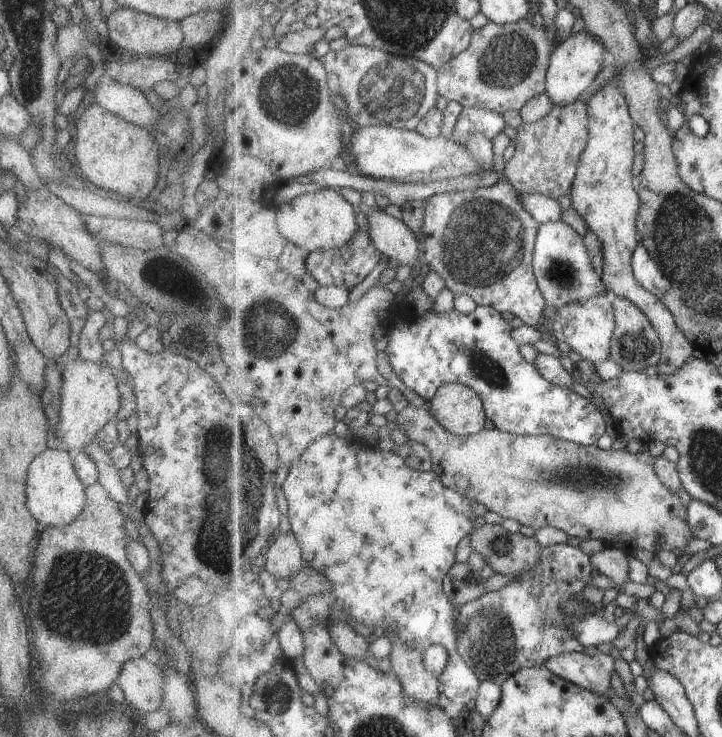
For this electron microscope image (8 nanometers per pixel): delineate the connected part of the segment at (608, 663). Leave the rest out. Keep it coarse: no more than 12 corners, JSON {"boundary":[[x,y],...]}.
{"boundary":[[581,650],[545,665],[569,682],[611,696],[615,658]]}

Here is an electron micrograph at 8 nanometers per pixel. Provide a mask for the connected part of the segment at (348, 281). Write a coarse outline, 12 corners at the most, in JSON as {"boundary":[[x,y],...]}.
{"boundary":[[361,226],[341,249],[307,260],[319,286],[350,292],[382,260]]}

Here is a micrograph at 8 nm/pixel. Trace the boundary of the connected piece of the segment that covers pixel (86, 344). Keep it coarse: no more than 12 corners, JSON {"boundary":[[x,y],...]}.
{"boundary":[[85,306],[78,333],[78,358],[104,363],[99,330],[106,324],[101,311]]}

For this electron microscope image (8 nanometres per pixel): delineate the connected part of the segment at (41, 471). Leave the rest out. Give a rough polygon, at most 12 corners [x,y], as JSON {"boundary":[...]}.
{"boundary":[[47,447],[29,463],[25,506],[40,528],[85,506],[72,457]]}

